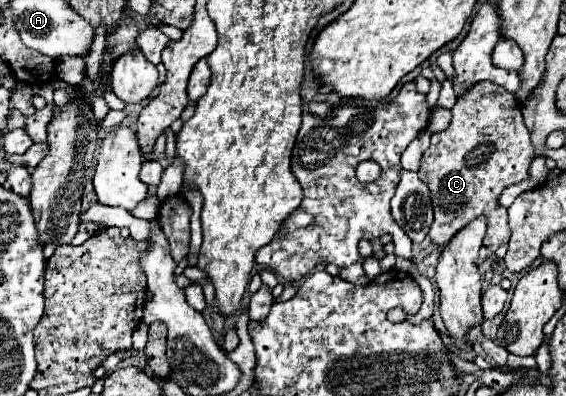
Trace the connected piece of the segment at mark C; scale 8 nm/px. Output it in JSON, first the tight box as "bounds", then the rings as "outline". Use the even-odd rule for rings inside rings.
{"bounds":[417,82,535,246],"outline":[[[479,82],[457,98],[451,114],[451,124],[431,136],[431,146],[425,150],[417,172],[431,190],[435,220],[429,238],[439,246],[481,216],[491,224],[491,234],[501,236],[501,226],[507,226],[507,208],[499,204],[499,196],[507,186],[529,178],[529,166],[535,158],[529,130],[521,116],[521,104],[505,88]]]}

